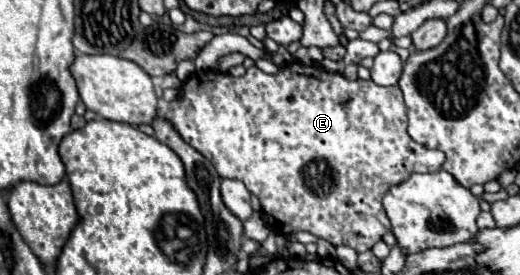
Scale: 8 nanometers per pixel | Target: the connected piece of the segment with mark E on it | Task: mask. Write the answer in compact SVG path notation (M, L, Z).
M293 62L289 66L283 66L275 76L261 72L257 66L251 66L243 76L233 78L231 74L223 72L195 72L187 82L181 84L177 98L171 102L173 106L165 112L165 118L175 126L175 130L181 134L181 138L191 144L195 150L199 150L215 168L221 178L235 178L241 180L251 194L255 194L261 202L263 216L267 218L265 224L279 234L293 234L299 230L311 232L317 238L323 238L335 246L345 244L355 248L357 252L371 250L387 232L391 232L391 222L383 210L383 196L387 190L399 182L405 182L411 174L417 172L439 172L445 158L443 152L439 150L429 150L421 144L417 144L409 134L407 134L407 114L405 114L405 104L403 104L403 94L399 86L379 86L373 80L347 80L343 74L333 74L327 72L319 66L305 66L301 62Z

